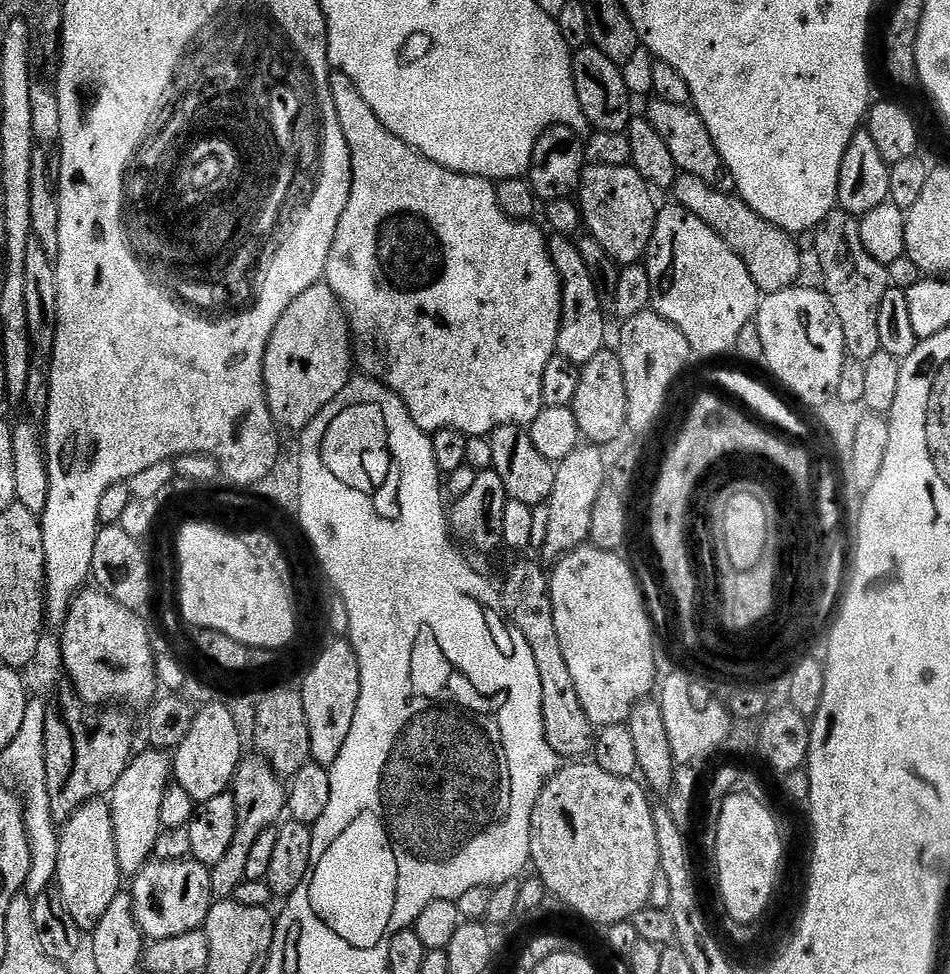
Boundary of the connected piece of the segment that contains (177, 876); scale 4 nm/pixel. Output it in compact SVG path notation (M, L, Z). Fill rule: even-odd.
M160 858L155 862L149 862L144 865L143 870L136 873L131 884L130 907L136 917L136 924L145 937L153 941L203 929L214 903L211 871L191 858Z

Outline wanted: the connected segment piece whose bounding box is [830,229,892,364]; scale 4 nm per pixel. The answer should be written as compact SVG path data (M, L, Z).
M859 229L856 232L856 240L848 244L848 272L840 272L840 276L830 281L832 304L843 326L845 351L851 359L863 364L881 350L879 332L881 303L892 286L888 272L887 265L872 258L862 246Z

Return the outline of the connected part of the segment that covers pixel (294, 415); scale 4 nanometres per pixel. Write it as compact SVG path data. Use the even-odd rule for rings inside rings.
M328 283L310 286L310 290L306 290L306 294L302 294L282 314L268 343L264 359L264 389L268 392L268 408L277 425L284 427L285 424L293 430L303 430L348 385L353 376L354 352L350 347L350 325L346 309Z

